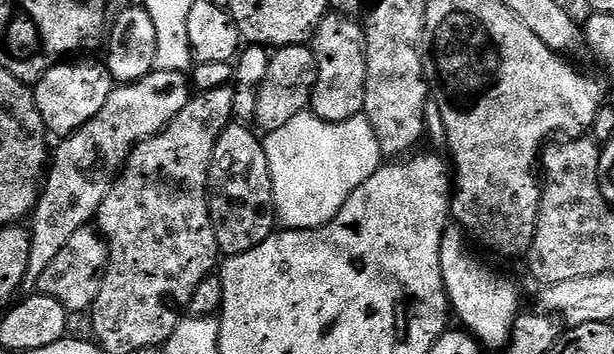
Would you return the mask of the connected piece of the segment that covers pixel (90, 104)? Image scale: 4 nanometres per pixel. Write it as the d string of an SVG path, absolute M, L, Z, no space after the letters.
M63 61L42 74L42 78L33 84L34 104L38 106L40 117L46 122L47 132L65 137L80 130L92 117L104 109L104 101L114 91L116 86L109 71L101 62L74 63L78 61Z

